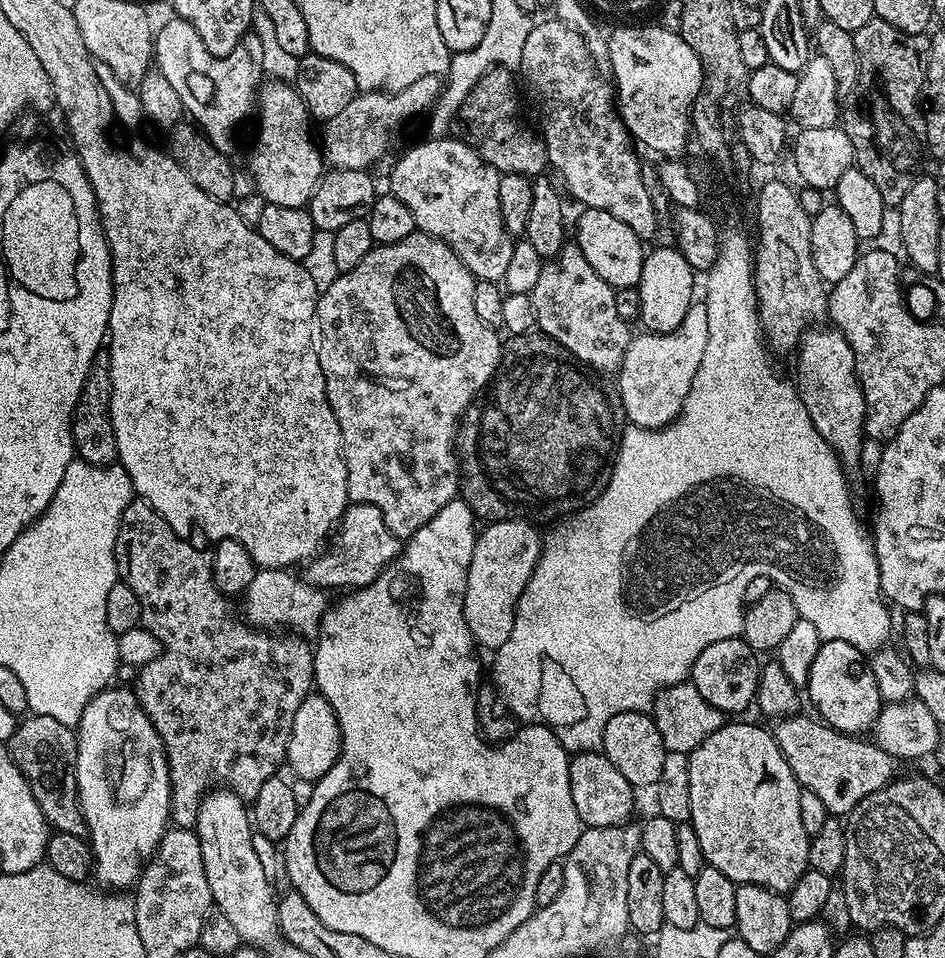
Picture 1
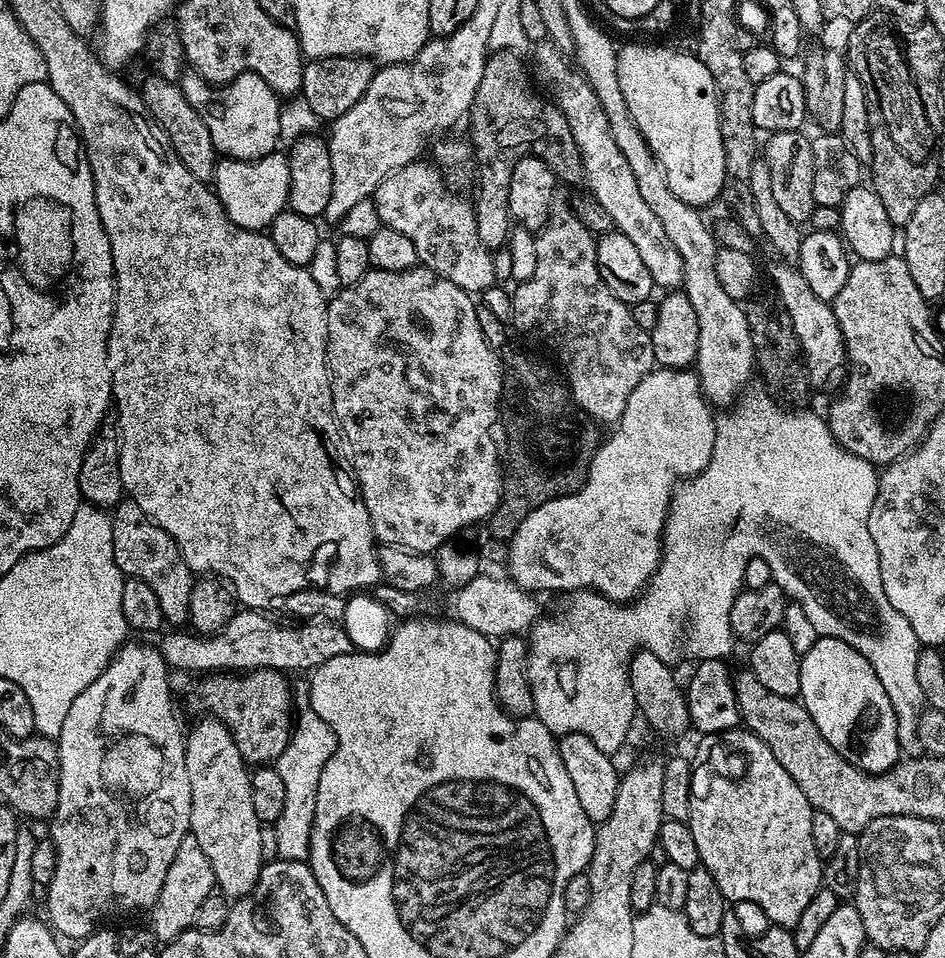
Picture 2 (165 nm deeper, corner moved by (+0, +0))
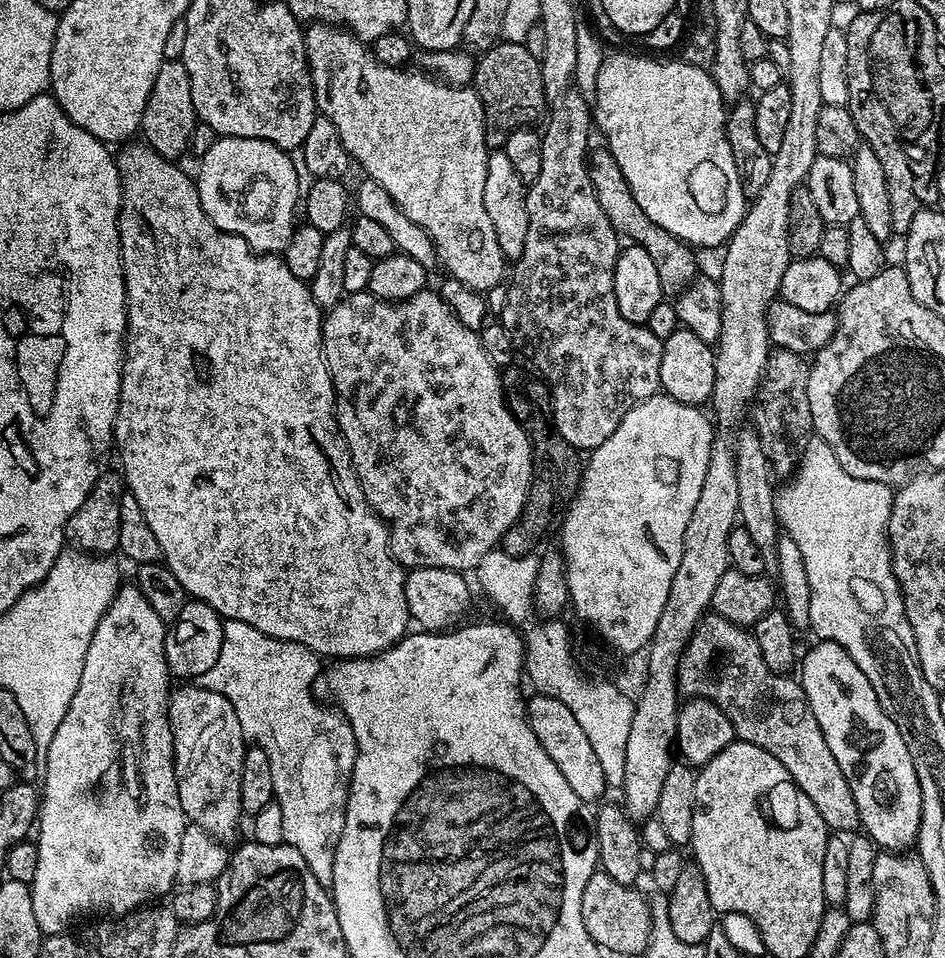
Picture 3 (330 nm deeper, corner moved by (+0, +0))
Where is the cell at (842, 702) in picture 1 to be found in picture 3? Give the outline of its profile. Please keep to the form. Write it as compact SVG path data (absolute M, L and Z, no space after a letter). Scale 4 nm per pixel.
M820 640L805 656L803 653L798 664L798 679L810 702L810 710L814 710L814 718L818 718L818 726L822 726L826 746L830 746L830 754L834 754L838 766L842 766L846 782L850 782L850 790L854 794L854 802L860 815L860 828L871 838L877 849L897 854L911 849L908 847L916 844L920 820L924 816L922 788L906 742L892 713L886 712L878 702L878 694L874 694L870 678L866 678L866 674L858 670L858 662L854 662L854 658L850 658L850 654L846 654L846 650L838 646L838 642Z

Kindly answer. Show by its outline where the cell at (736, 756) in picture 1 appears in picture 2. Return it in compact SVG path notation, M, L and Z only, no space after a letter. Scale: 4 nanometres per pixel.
M737 726L731 728L729 732L713 732L705 735L701 740L704 741L697 746L696 760L694 756L692 764L690 814L686 821L698 848L700 864L712 875L714 882L718 882L718 890L722 890L725 901L745 900L748 904L757 904L764 911L769 925L791 930L795 928L798 918L802 918L807 904L810 903L810 898L814 898L814 894L822 886L822 861L818 850L814 850L814 838L810 834L813 806L806 798L806 794L802 794L802 790L798 790L798 782L794 782L794 778L790 778L790 774L786 774L786 770L782 770L782 762L778 762L778 758L774 758L774 754L770 754L770 746L766 746L766 742L759 740L754 733Z

